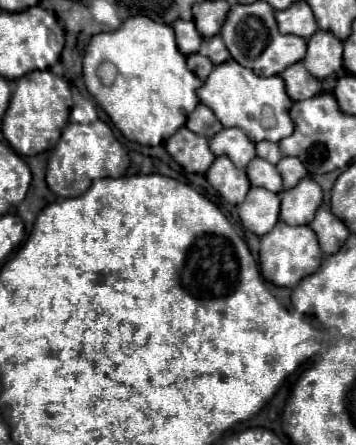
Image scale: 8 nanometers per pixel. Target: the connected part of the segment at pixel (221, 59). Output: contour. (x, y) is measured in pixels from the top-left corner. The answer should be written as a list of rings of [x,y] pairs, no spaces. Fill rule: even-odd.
[[[215,35],[211,39],[203,39],[199,53],[205,55],[205,57],[209,57],[213,61],[213,65],[221,65],[221,63],[225,63],[225,61],[231,59],[231,55],[225,49],[225,43],[221,41],[219,35]]]

